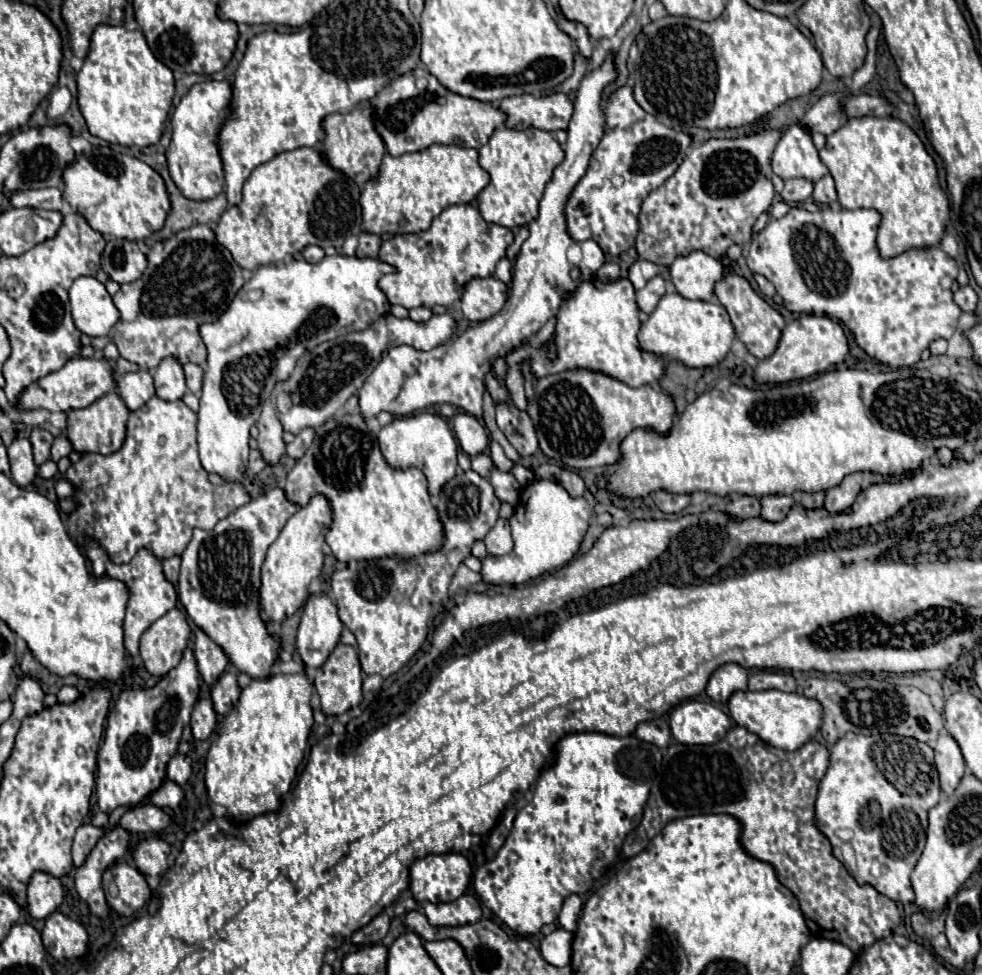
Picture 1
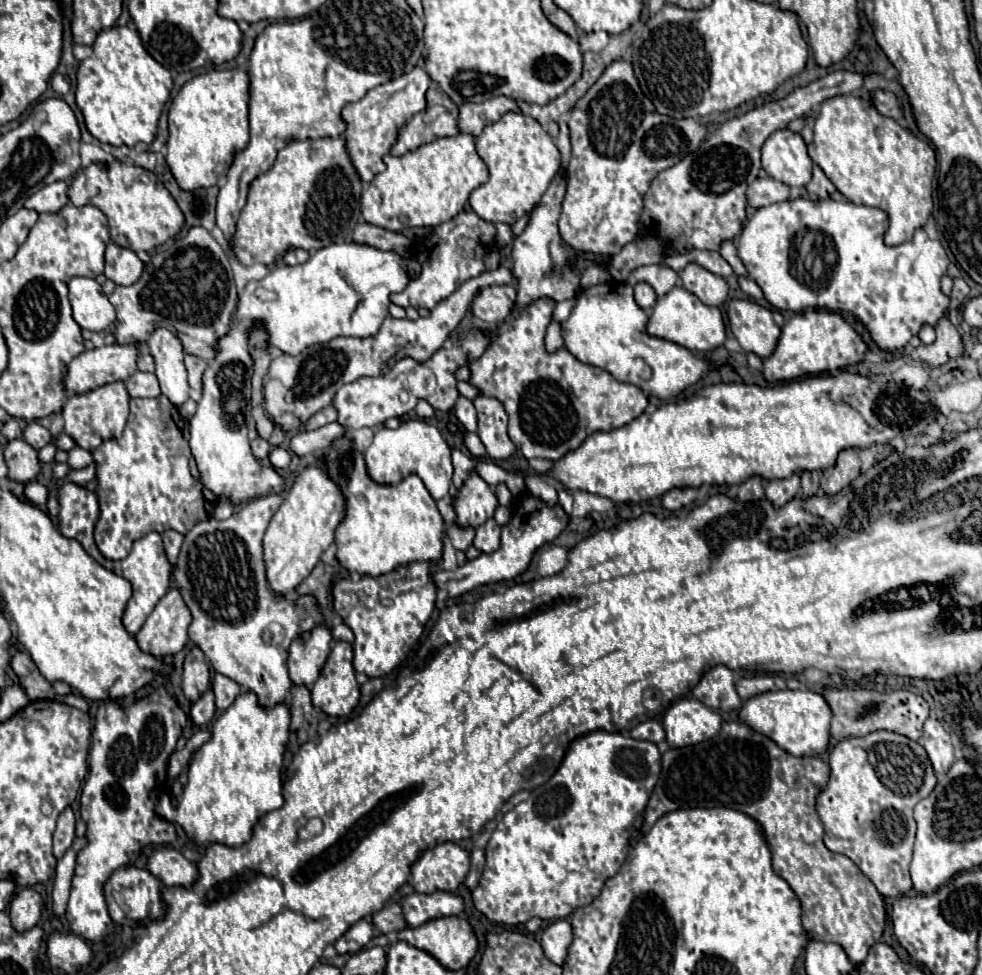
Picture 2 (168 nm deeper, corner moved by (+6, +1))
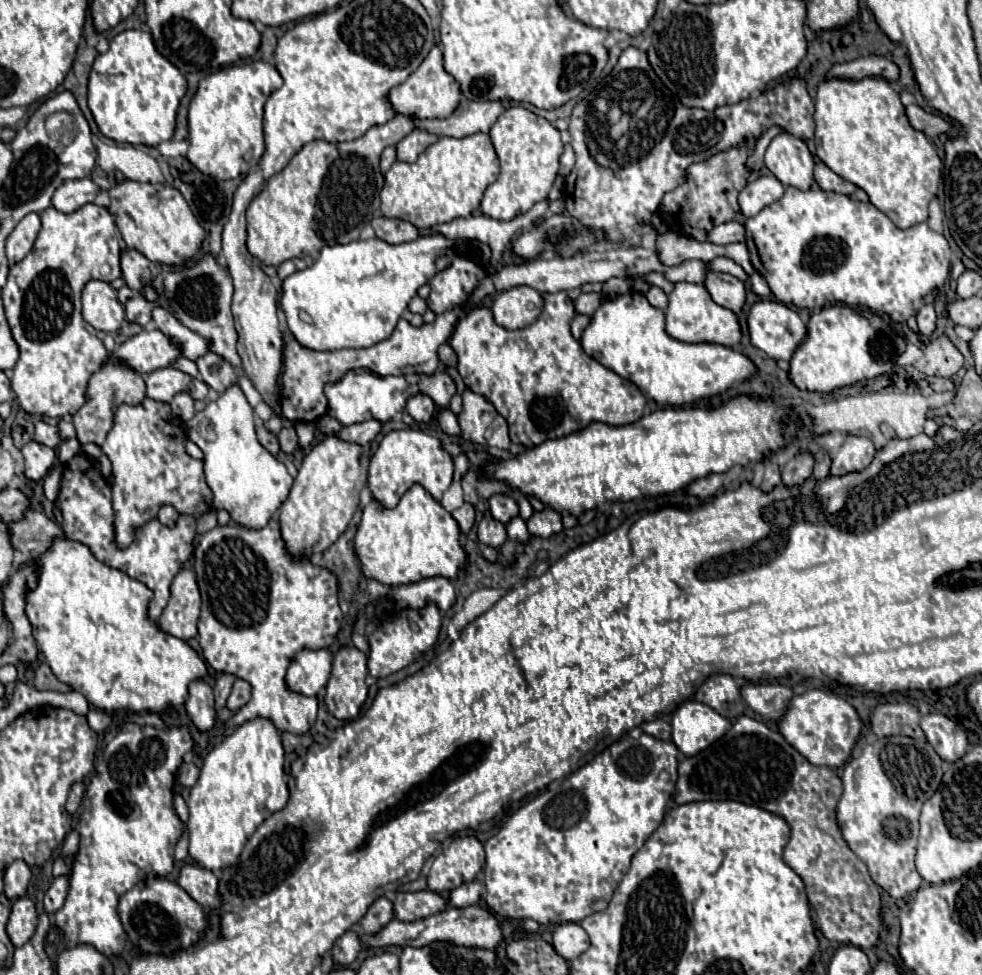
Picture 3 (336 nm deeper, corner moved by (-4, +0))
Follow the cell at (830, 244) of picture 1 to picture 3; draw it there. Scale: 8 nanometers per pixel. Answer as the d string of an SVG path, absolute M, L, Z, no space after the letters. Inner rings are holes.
M789 186L781 200L745 220L745 232L755 270L767 280L779 302L797 308L823 308L833 304L867 306L879 314L887 314L893 322L907 322L907 318L917 316L919 308L927 304L927 298L939 294L949 280L951 248L943 234L933 232L927 222L901 230L871 202L859 202L835 192L799 192L799 188Z

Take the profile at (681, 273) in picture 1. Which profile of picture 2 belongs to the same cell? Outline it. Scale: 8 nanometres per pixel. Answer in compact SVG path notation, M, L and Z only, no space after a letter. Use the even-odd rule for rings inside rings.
M689 263L679 275L681 275L683 287L689 289L691 293L695 293L705 305L721 307L725 303L727 293L729 293L729 285L723 277L713 275L711 271L703 269L695 263Z

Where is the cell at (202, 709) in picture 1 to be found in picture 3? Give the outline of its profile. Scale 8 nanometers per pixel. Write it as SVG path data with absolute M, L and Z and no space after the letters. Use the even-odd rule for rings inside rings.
M221 674L215 682L215 710L221 710L229 698L229 692L231 692L231 686L235 682L235 676L231 674Z

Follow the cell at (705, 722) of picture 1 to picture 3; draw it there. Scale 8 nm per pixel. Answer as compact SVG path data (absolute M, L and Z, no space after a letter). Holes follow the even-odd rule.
M697 700L679 706L671 720L673 742L685 756L695 756L703 748L711 746L729 726L729 720Z

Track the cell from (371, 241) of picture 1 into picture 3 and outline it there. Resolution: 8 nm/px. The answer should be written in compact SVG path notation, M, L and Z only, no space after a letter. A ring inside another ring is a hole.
M375 218L373 222L373 230L377 234L377 238L385 240L387 244L403 244L403 242L411 242L419 238L419 232L415 226L411 226L409 222L397 220L397 218Z

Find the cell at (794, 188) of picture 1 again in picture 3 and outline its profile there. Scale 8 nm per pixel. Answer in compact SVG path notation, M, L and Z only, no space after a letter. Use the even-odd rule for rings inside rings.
M761 176L755 182L747 184L745 190L739 194L739 206L745 218L751 218L755 214L759 214L767 204L773 204L775 200L779 200L779 196L783 196L785 186L773 176Z

